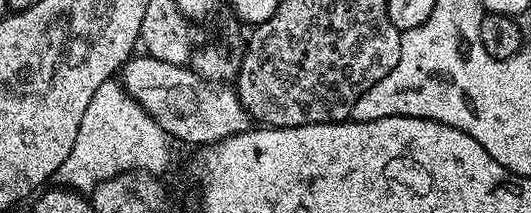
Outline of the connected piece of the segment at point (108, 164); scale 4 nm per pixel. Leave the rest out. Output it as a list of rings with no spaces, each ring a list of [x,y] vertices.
[[[114,79],[95,90],[95,95],[91,95],[91,103],[87,107],[87,112],[83,114],[83,119],[79,123],[79,131],[75,135],[75,144],[71,147],[71,155],[63,159],[59,166],[59,171],[55,178],[58,186],[66,189],[72,189],[75,193],[82,195],[92,194],[93,189],[107,179],[115,179],[115,175],[124,173],[151,173],[154,175],[165,175],[169,169],[169,160],[173,157],[173,145],[169,133],[127,95],[127,91],[121,85],[120,80]]]

